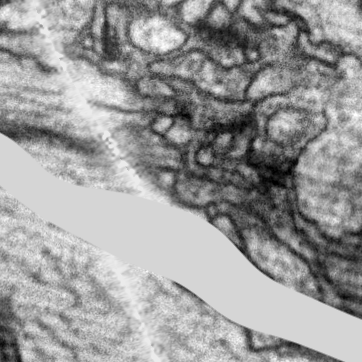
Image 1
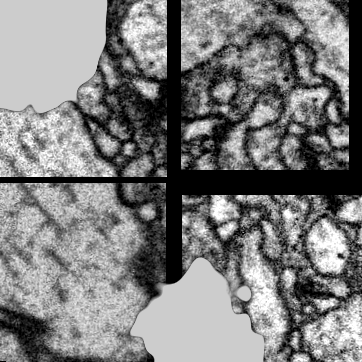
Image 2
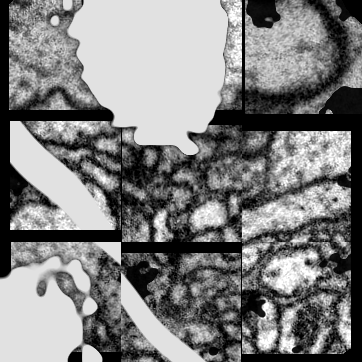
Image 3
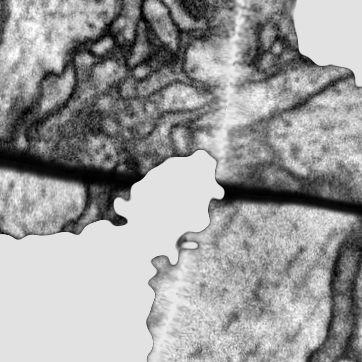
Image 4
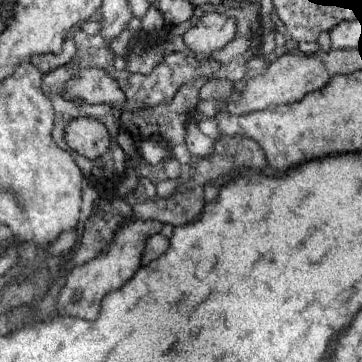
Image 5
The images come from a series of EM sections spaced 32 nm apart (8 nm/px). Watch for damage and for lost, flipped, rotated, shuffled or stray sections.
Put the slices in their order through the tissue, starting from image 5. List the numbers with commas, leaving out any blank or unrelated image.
5, 1, 2, 3, 4

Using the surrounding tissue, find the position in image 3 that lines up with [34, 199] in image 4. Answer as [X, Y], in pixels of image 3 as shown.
[41, 246]

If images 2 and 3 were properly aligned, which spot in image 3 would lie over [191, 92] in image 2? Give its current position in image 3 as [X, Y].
[127, 236]

